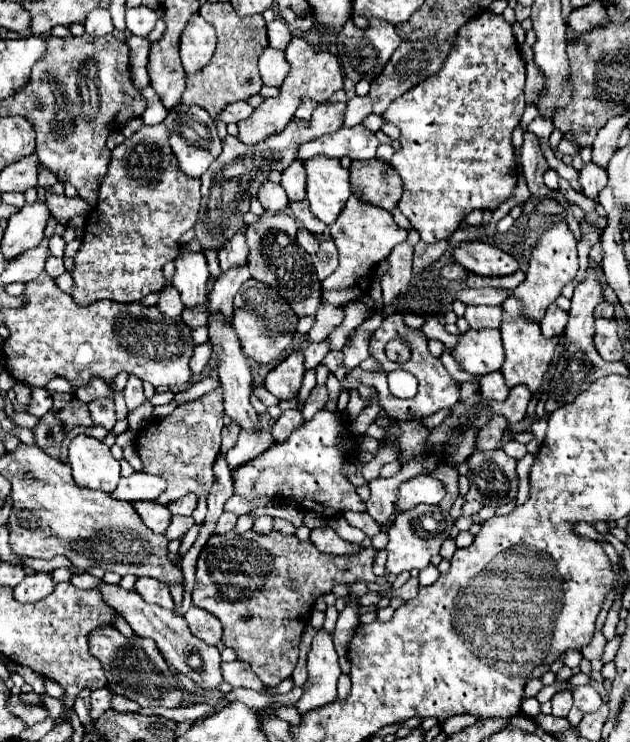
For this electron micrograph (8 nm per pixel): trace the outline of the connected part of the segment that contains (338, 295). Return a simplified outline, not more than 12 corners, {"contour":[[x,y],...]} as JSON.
{"contour":[[350,195],[330,235],[340,265],[322,301],[344,307],[370,289],[372,269],[406,229]]}

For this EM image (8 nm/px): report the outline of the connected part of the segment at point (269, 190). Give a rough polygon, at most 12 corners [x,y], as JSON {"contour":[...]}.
{"contour":[[266,179],[258,199],[264,209],[282,211],[288,205],[280,183]]}

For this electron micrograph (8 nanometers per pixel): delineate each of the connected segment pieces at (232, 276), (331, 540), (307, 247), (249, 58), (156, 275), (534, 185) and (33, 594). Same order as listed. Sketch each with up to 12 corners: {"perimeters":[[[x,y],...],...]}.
{"perimeters":[[[248,265],[222,271],[210,295],[210,311],[232,319],[232,299],[250,279]],[[332,527],[312,529],[322,553],[348,555],[360,549],[342,541]],[[298,229],[300,247],[314,255],[318,251],[318,237],[308,229]],[[230,3],[200,15],[218,47],[186,75],[182,103],[214,119],[224,105],[262,89],[258,57],[268,47],[262,15]],[[164,123],[112,151],[70,295],[130,303],[194,227]],[[524,131],[522,169],[534,197],[550,197],[538,137]],[[50,573],[26,575],[14,587],[18,603],[34,603],[54,591]]]}

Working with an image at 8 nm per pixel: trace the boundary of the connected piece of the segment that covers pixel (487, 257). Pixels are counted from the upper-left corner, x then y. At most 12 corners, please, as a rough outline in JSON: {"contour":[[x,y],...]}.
{"contour":[[460,243],[452,257],[474,275],[518,271],[512,255],[486,243]]}

